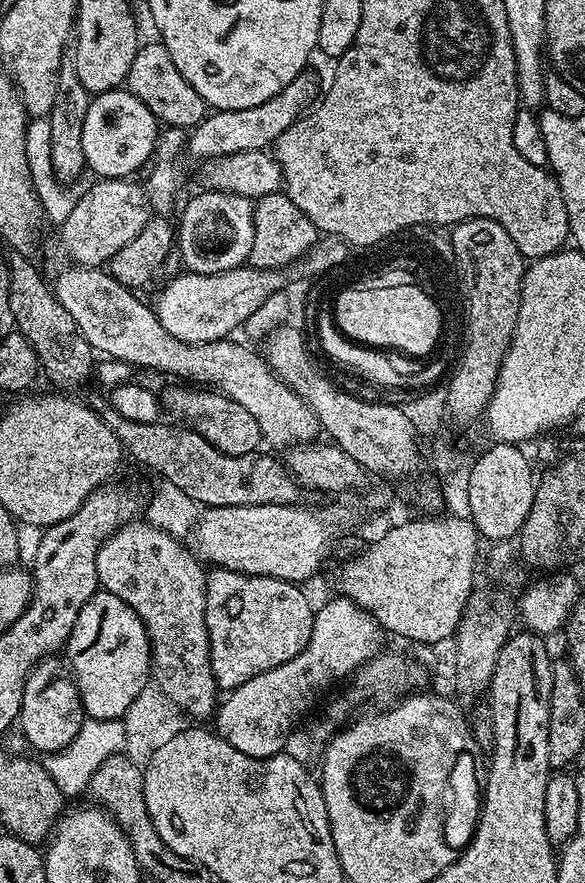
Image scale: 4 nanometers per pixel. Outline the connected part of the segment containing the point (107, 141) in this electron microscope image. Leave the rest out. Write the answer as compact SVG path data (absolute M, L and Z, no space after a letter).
M127 90L101 92L91 97L82 132L84 160L100 178L118 180L131 177L147 160L153 159L158 121L156 115Z

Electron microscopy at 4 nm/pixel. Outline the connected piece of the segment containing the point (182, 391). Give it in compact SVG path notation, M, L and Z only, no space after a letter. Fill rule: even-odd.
M169 385L160 394L160 401L165 411L176 414L177 419L183 420L193 431L199 433L218 451L231 456L255 451L262 442L263 436L258 430L258 422L238 402L234 402L215 390L192 390L180 386Z

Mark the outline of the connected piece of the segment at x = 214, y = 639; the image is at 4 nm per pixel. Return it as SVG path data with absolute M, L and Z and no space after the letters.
M213 567L208 572L206 590L206 630L210 642L212 673L217 689L233 690L249 682L255 675L272 670L282 663L301 654L310 642L314 605L308 601L299 583L290 580L276 580L273 576L251 576L229 568Z

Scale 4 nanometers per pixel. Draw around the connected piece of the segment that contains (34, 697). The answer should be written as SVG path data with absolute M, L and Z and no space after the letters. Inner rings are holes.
M56 654L36 661L24 687L18 717L18 728L24 731L25 738L38 751L44 752L43 754L60 752L66 746L70 746L70 742L74 742L85 719L86 713L80 701L80 692L76 688L75 679L70 675L67 663Z

